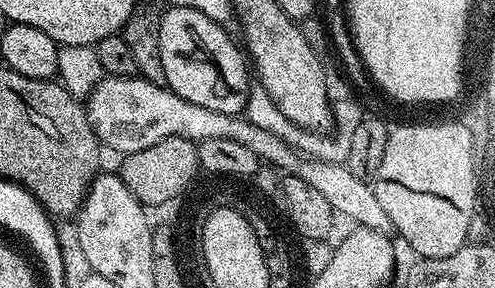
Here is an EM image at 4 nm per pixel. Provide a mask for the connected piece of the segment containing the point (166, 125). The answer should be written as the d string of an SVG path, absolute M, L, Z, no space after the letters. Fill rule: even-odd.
M106 75L95 86L95 90L87 97L87 109L91 126L106 149L114 148L120 154L147 150L147 146L155 146L155 142L163 142L163 138L182 136L194 142L207 138L231 138L240 142L254 152L258 159L266 163L275 162L284 165L284 173L303 178L307 186L319 190L327 202L331 202L334 213L338 217L346 216L354 225L379 230L389 234L394 231L391 218L383 210L379 198L375 198L372 183L363 178L355 178L348 164L334 160L314 160L302 158L297 149L287 141L279 139L271 130L259 130L244 115L219 114L219 110L207 110L204 106L195 106L195 102L187 102L187 98L179 98L164 84L152 84L142 80L140 76Z

